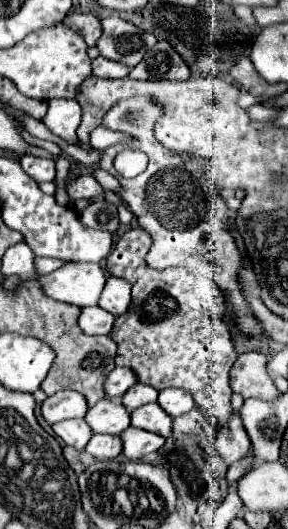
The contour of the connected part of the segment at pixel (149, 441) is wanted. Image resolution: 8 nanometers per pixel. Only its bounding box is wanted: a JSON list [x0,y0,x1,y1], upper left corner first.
[121,427,165,461]

